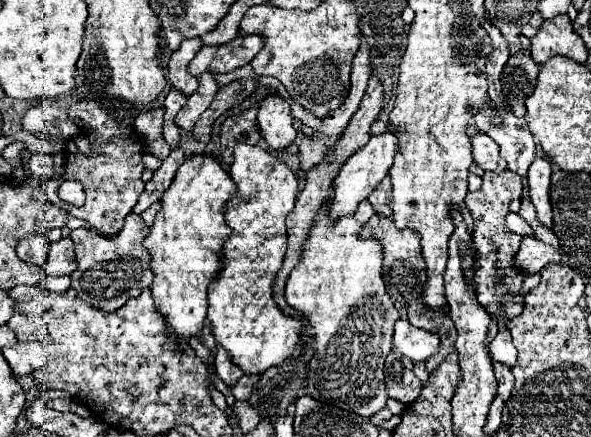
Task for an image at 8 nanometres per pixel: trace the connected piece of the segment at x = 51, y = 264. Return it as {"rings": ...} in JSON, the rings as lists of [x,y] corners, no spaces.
{"rings":[[[61,238],[57,242],[49,242],[49,256],[45,264],[47,276],[69,276],[75,270],[75,254],[73,242],[69,238]]]}

